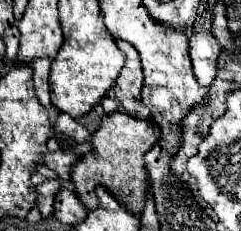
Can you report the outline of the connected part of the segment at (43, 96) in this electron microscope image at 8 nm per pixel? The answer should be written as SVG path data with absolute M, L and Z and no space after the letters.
M42 56L42 58L36 58L32 62L32 68L34 68L34 80L32 80L34 82L34 90L36 90L38 100L44 106L50 106L50 88L48 88L50 64L52 64L52 58L50 56Z

